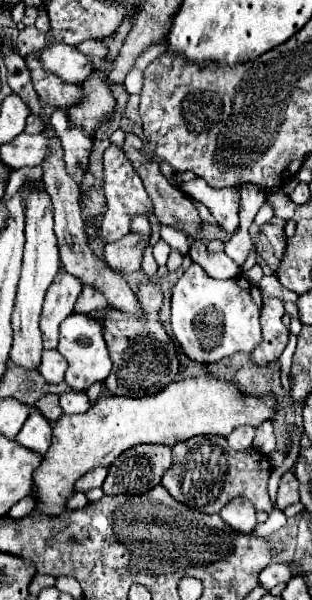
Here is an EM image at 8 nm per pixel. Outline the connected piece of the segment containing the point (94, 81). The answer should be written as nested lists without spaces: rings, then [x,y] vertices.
[[[94,71],[84,83],[82,89],[86,93],[86,99],[74,107],[68,109],[70,123],[82,125],[86,133],[94,135],[100,127],[100,121],[108,117],[114,111],[114,97],[108,89],[108,79],[100,77],[98,71]]]

